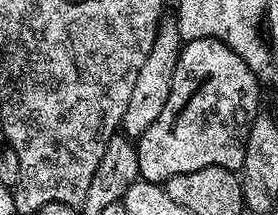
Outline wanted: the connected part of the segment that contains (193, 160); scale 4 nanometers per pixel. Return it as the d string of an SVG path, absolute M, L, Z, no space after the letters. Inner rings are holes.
M205 37L204 39L185 42L181 53L178 55L176 75L172 75L172 91L168 91L168 103L164 103L164 111L160 111L156 123L152 123L152 127L148 127L148 131L144 131L144 135L137 138L139 178L143 181L165 183L168 179L172 179L172 175L184 175L188 171L200 171L200 167L212 167L213 165L235 171L241 170L244 163L244 146L248 139L248 131L252 127L255 117L259 116L260 113L258 100L261 99L262 93L258 90L258 77L259 74L255 70L250 69L248 63L244 63L244 59L240 59L240 55L236 55L236 51L232 51L222 41Z

